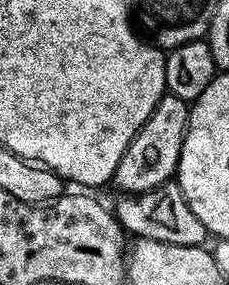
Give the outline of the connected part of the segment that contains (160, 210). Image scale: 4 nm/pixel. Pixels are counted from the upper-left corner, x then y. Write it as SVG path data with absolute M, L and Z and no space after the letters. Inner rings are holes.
M178 181L165 182L162 186L140 194L124 193L119 197L123 198L116 200L113 213L128 235L182 246L202 246L208 241L205 224L201 224L201 220L197 220L197 215L193 213L193 208L189 208Z

